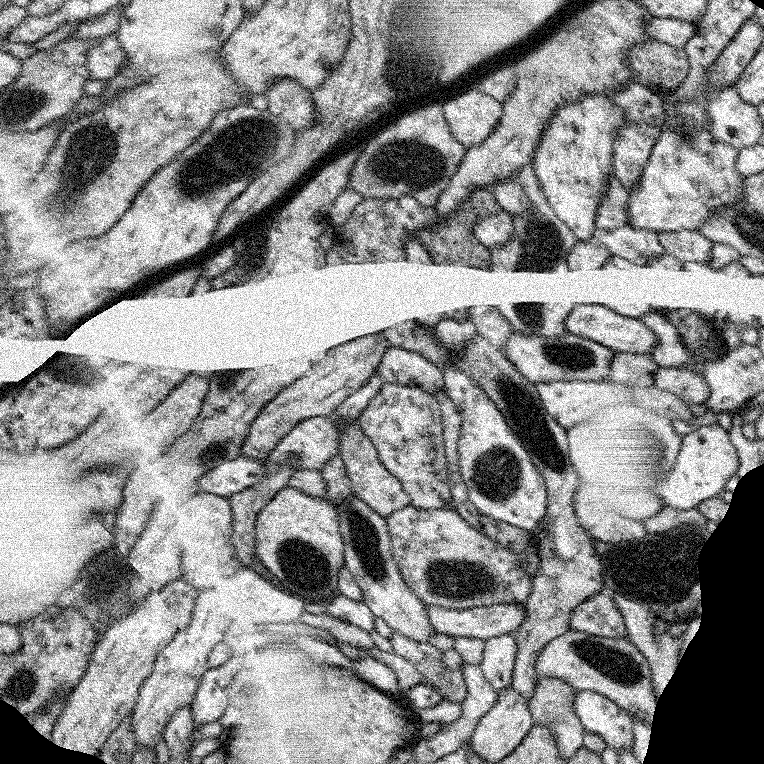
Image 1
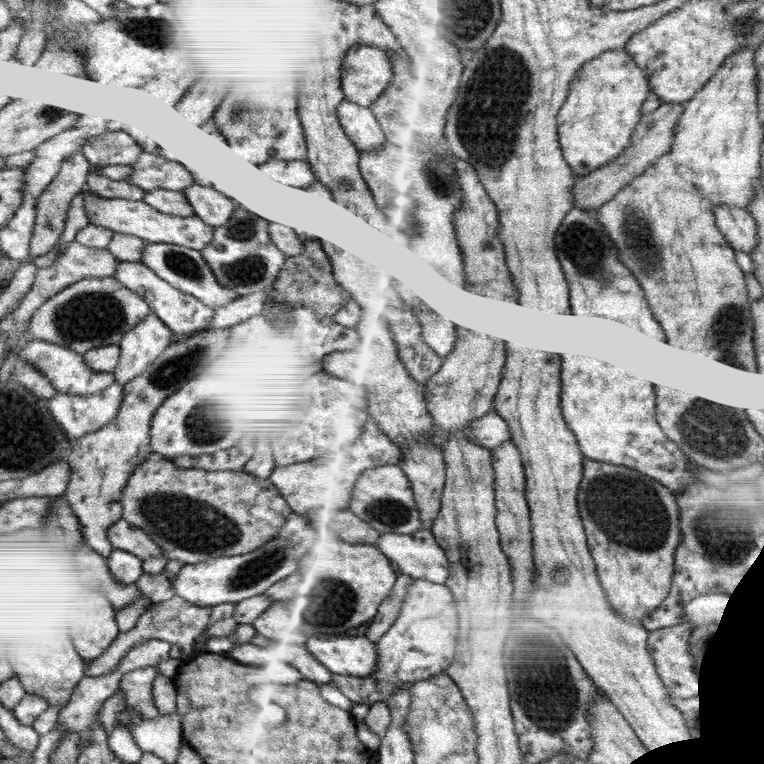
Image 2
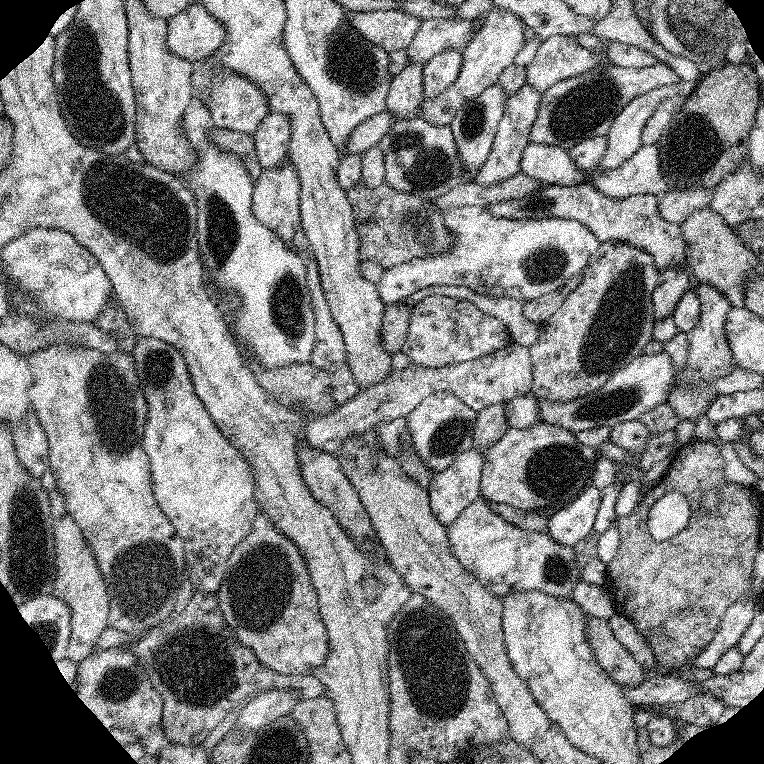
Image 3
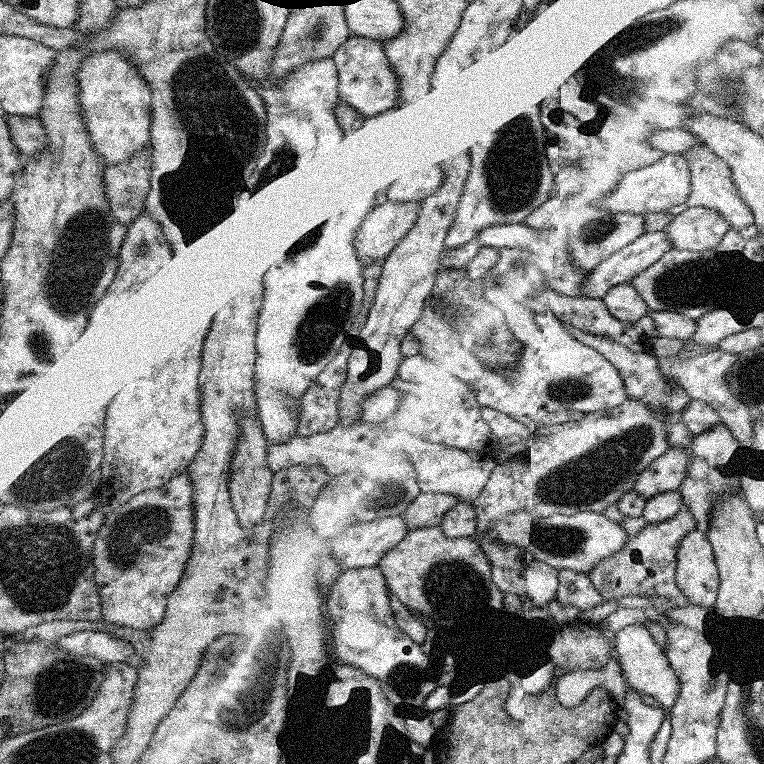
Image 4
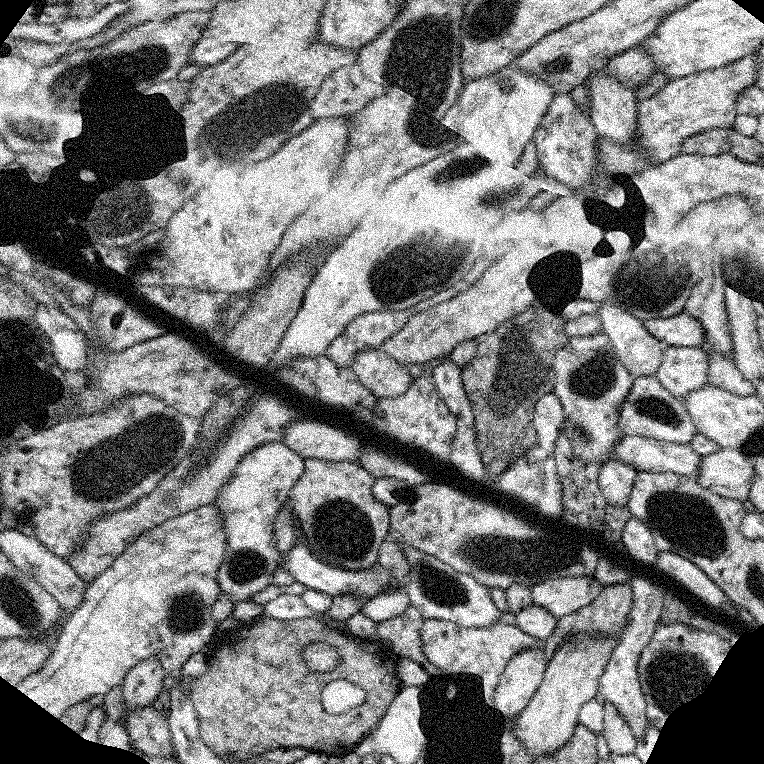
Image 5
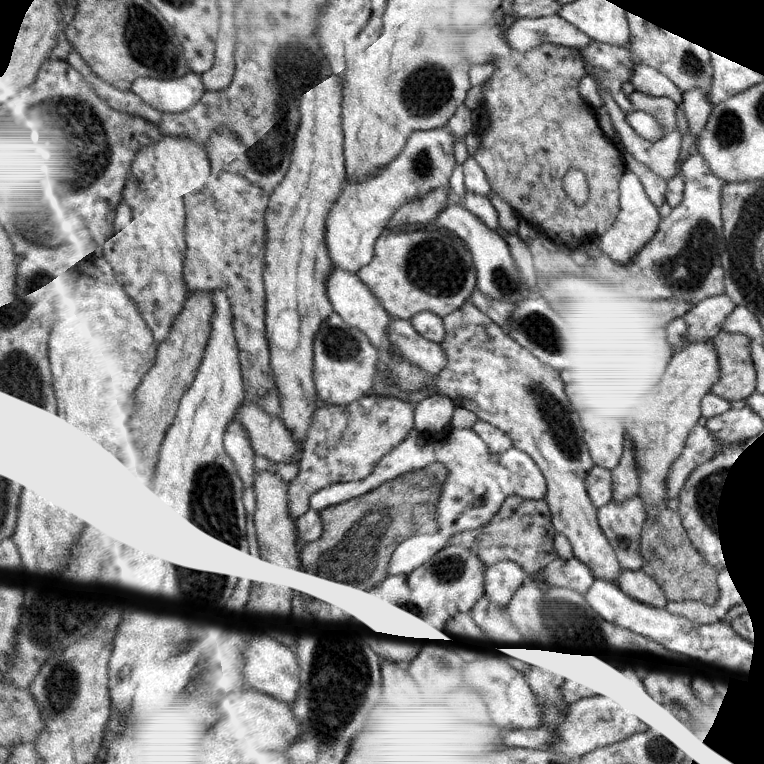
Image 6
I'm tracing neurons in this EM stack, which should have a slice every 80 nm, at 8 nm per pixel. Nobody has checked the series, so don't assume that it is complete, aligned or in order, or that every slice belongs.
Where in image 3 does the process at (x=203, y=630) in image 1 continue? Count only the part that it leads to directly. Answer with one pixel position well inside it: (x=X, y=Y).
(x=613, y=655)

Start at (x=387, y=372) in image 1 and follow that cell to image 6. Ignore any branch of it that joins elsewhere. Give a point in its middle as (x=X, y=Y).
(x=269, y=435)

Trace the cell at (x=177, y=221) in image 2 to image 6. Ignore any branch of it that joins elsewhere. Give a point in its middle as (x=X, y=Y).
(x=510, y=703)

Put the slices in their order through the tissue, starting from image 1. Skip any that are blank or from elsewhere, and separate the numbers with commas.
1, 2, 3, 4, 5, 6

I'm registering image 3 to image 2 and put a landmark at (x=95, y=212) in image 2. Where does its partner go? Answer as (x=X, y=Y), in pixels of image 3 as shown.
(x=506, y=36)

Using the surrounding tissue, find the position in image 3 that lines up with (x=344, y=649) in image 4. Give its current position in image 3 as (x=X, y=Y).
(x=496, y=580)

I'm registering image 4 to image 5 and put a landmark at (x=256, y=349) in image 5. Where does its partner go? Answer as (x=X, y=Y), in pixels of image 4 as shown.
(x=251, y=474)

